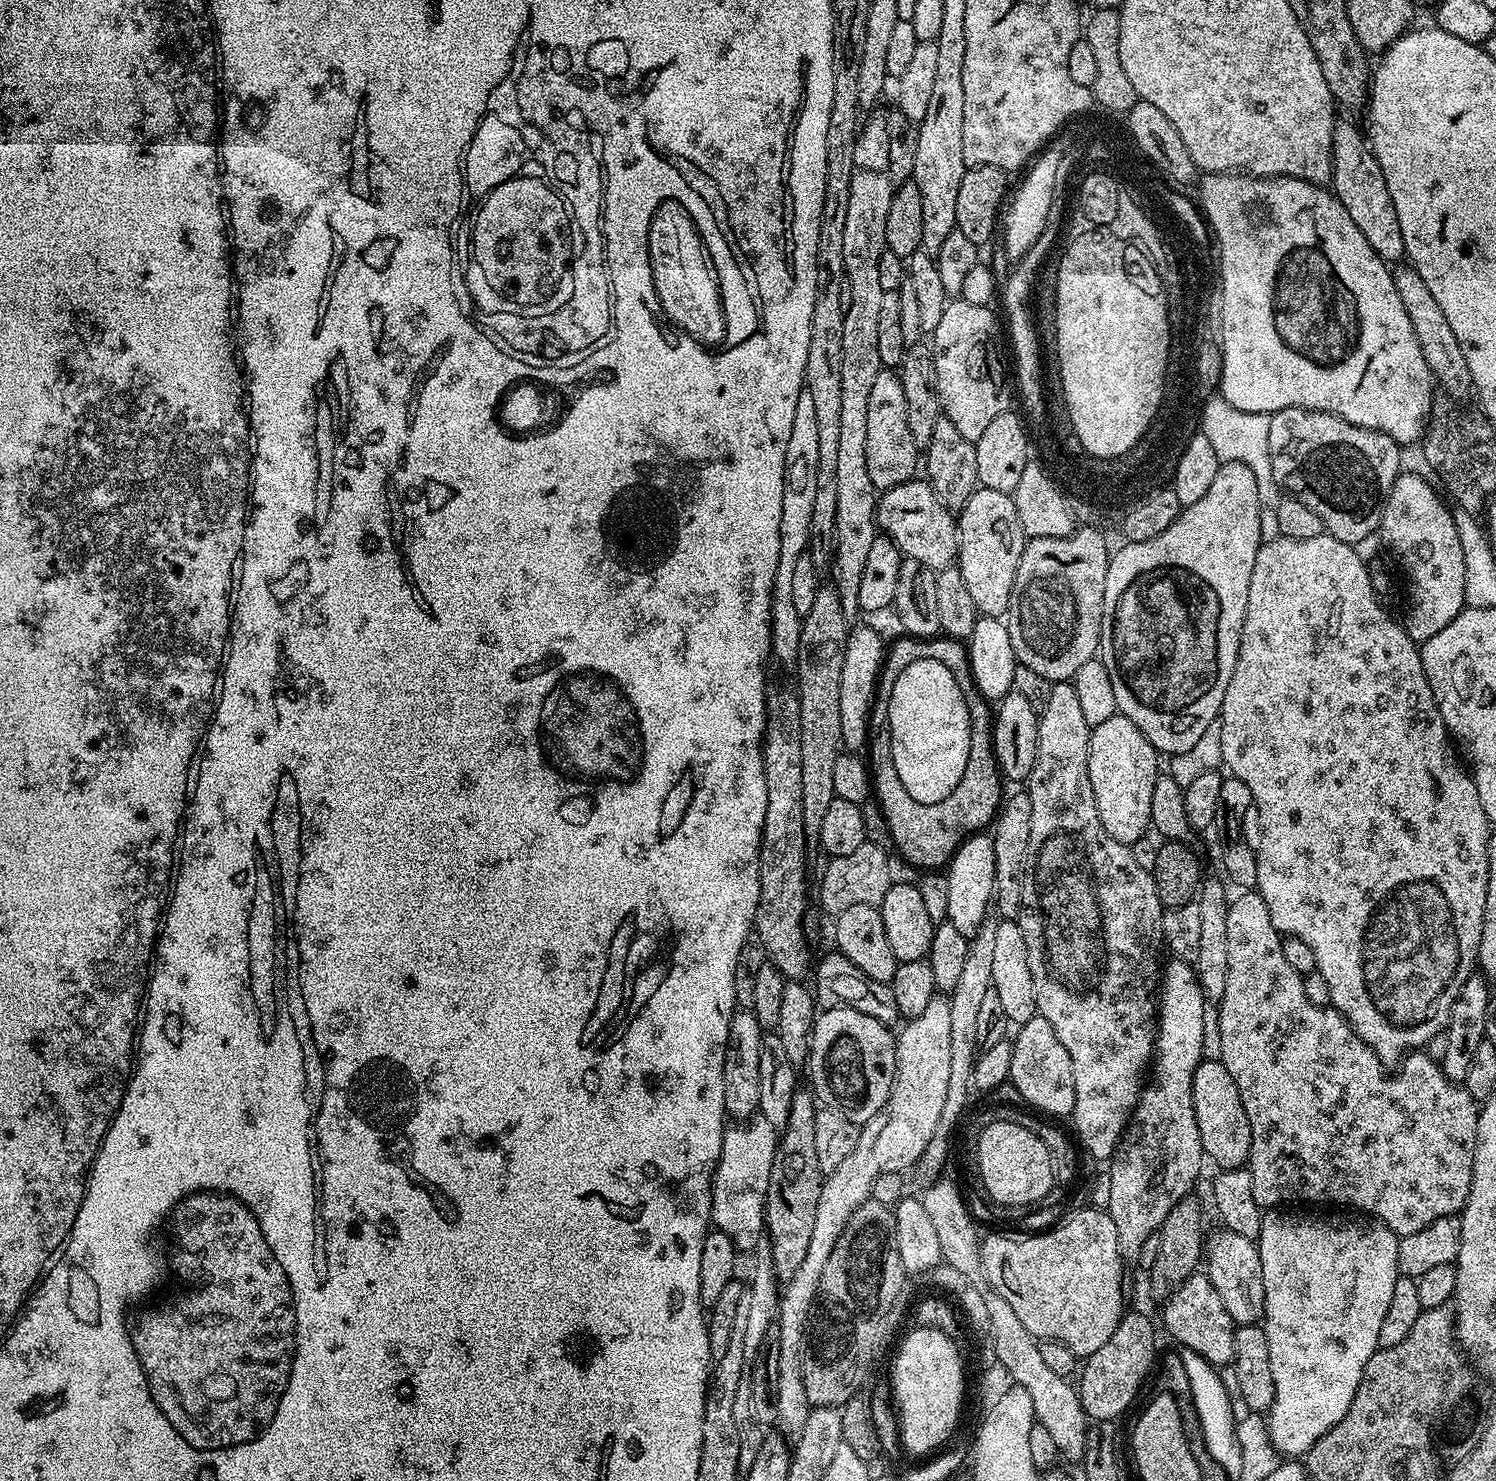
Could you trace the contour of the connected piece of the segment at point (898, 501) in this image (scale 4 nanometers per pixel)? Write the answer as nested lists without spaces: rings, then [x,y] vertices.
[[[913,478],[904,484],[893,488],[885,488],[879,493],[876,501],[876,522],[879,531],[889,536],[907,559],[914,562],[922,562],[922,566],[931,568],[938,573],[943,568],[953,567],[960,551],[960,534],[958,531],[958,520],[953,509],[947,508],[934,494],[932,485],[924,478]]]

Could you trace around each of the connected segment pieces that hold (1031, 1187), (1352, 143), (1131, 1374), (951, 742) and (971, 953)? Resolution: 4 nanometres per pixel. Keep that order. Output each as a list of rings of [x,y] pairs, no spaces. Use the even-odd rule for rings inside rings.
[[[1001,1119],[979,1129],[977,1136],[980,1136],[976,1140],[976,1164],[980,1167],[980,1180],[994,1203],[1020,1208],[1023,1204],[1036,1206],[1048,1200],[1047,1196],[1054,1189],[1054,1177],[1050,1150],[1046,1150],[1042,1138],[1034,1138],[1026,1126]]]
[[[1341,123],[1334,130],[1330,188],[1338,202],[1346,206],[1346,214],[1350,214],[1354,226],[1362,230],[1366,242],[1370,242],[1370,250],[1374,250],[1378,258],[1386,262],[1400,262],[1405,259],[1402,226],[1398,226],[1398,210],[1394,210],[1384,171],[1378,166],[1376,155],[1372,153],[1365,133],[1361,129],[1359,132],[1352,124]]]
[[[1129,1311],[1118,1322],[1118,1330],[1110,1334],[1110,1339],[1099,1350],[1087,1356],[1079,1369],[1078,1391],[1089,1421],[1112,1422],[1117,1419],[1115,1416],[1122,1415],[1135,1402],[1144,1379],[1151,1372],[1153,1375],[1157,1360],[1156,1328],[1151,1318]]]
[[[934,658],[910,662],[910,666],[898,674],[894,690],[886,698],[886,711],[894,770],[898,770],[898,778],[902,786],[906,786],[906,794],[910,794],[916,804],[942,802],[954,790],[954,786],[962,782],[962,770],[966,770],[966,762],[970,758],[970,714],[962,698],[962,690],[958,690],[958,682],[954,682],[954,674],[950,674],[950,670],[946,670],[946,666]]]
[[[985,918],[976,935],[968,941],[968,953],[962,974],[958,978],[958,986],[950,994],[950,1087],[946,1089],[946,1106],[942,1106],[942,1118],[930,1138],[926,1142],[926,1150],[918,1158],[914,1173],[921,1180],[921,1185],[935,1184],[941,1179],[944,1167],[948,1164],[948,1139],[952,1136],[952,1127],[960,1120],[964,1107],[968,1104],[968,1088],[973,1087],[972,1071],[976,1065],[978,1045],[976,1043],[976,1023],[982,1006],[982,998],[986,990],[992,987],[992,967],[994,966],[994,934],[998,930],[995,919]]]

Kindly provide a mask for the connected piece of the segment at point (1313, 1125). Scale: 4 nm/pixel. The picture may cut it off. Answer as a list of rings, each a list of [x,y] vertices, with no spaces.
[[[1244,890],[1239,895],[1240,897],[1237,900],[1235,897],[1229,903],[1228,913],[1226,914],[1226,951],[1230,953],[1230,958],[1228,959],[1228,969],[1226,970],[1226,994],[1222,994],[1222,998],[1218,1002],[1220,1037],[1222,1038],[1220,1061],[1226,1066],[1226,1070],[1230,1070],[1230,1078],[1234,1078],[1234,1086],[1238,1086],[1238,1094],[1242,1094],[1242,1102],[1246,1106],[1246,1118],[1250,1118],[1250,1154],[1248,1155],[1246,1167],[1248,1173],[1256,1178],[1254,1202],[1258,1202],[1261,1209],[1264,1210],[1272,1210],[1277,1206],[1283,1205],[1280,1204],[1283,1200],[1313,1200],[1316,1204],[1353,1204],[1354,1207],[1361,1208],[1364,1211],[1361,1213],[1371,1214],[1399,1237],[1406,1234],[1414,1234],[1414,1230],[1422,1230],[1422,1226],[1430,1226],[1430,1222],[1434,1222],[1438,1218],[1455,1216],[1463,1212],[1464,1204],[1468,1201],[1468,1195],[1470,1194],[1470,1182],[1472,1181],[1472,1171],[1474,1170],[1474,1146],[1476,1145],[1476,1135],[1478,1134],[1478,1102],[1476,1099],[1461,1085],[1451,1084],[1446,1078],[1446,1074],[1440,1069],[1439,1063],[1432,1061],[1424,1050],[1413,1050],[1407,1053],[1399,1065],[1398,1071],[1400,1073],[1397,1076],[1384,1076],[1385,1069],[1380,1063],[1378,1054],[1374,1054],[1372,1047],[1366,1042],[1362,1042],[1362,1038],[1358,1038],[1358,1034],[1349,1026],[1341,1012],[1336,1011],[1331,1006],[1319,1008],[1318,1006],[1314,1006],[1314,1002],[1306,999],[1304,977],[1298,974],[1298,970],[1293,970],[1286,963],[1286,958],[1282,954],[1282,937],[1277,932],[1274,922],[1270,922],[1270,910],[1266,910],[1266,902],[1262,902],[1260,893],[1255,890]]]

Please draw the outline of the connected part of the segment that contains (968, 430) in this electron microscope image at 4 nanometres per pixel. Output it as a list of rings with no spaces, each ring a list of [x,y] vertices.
[[[959,298],[953,299],[942,310],[942,318],[938,321],[938,330],[930,333],[930,351],[934,370],[936,371],[936,389],[940,399],[940,411],[950,422],[954,422],[954,430],[962,434],[962,438],[975,442],[982,438],[983,432],[998,418],[998,414],[1009,411],[1012,396],[1008,393],[1008,376],[1004,373],[1004,348],[1000,345],[1000,325],[997,313],[989,306],[970,306],[970,302]]]

